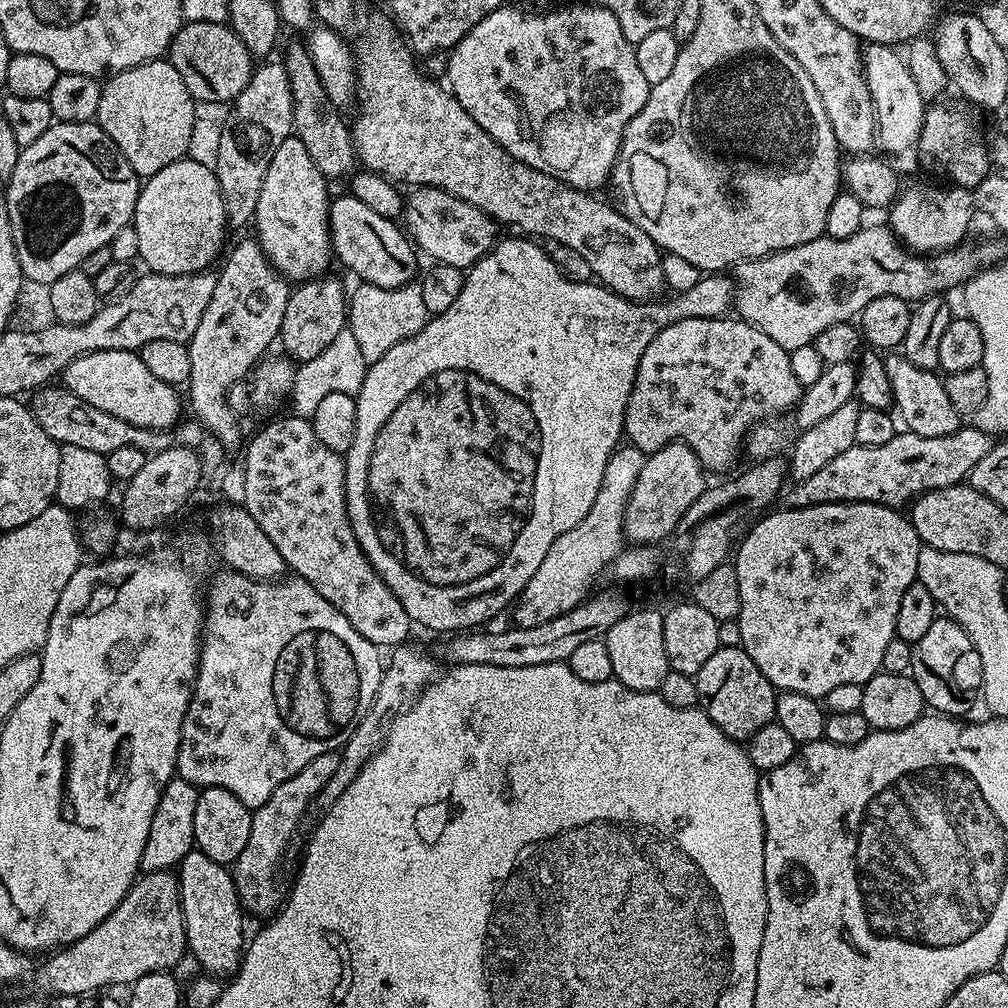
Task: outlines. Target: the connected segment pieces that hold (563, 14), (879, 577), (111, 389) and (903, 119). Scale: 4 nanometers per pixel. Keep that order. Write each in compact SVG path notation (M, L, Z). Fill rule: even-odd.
M588 2L585 8L580 4L572 4L569 8L556 8L553 12L527 12L524 8L505 6L482 18L482 22L478 22L474 30L466 33L451 48L447 56L446 84L456 101L466 110L466 114L470 114L470 118L474 118L474 122L478 122L478 126L482 126L482 130L486 130L486 134L490 134L490 138L494 138L494 142L498 142L498 146L502 146L511 156L518 158L518 162L526 162L526 166L534 170L542 170L542 174L550 174L563 184L569 184L575 188L600 190L596 188L609 183L612 169L616 166L616 159L620 156L620 143L624 141L626 126L630 118L634 118L634 114L638 114L638 110L646 106L650 87L650 82L640 69L637 49L628 41L626 34L622 34L622 26L618 26L618 18L614 18L610 10L598 6L595 2Z
M854 502L853 504L823 504L822 506L806 506L805 508L789 508L787 506L781 508L781 512L772 510L767 514L761 515L759 519L743 533L742 539L739 541L738 547L734 552L734 563L736 566L736 573L738 574L738 590L742 594L740 615L738 617L738 623L742 630L742 642L740 643L740 647L743 648L746 654L750 654L750 658L754 658L754 666L758 666L758 670L762 670L762 674L766 674L766 678L772 683L772 687L781 692L797 692L798 694L806 694L807 696L825 698L824 696L830 695L831 692L836 692L839 688L848 688L851 684L862 686L871 676L875 676L877 672L881 671L882 653L885 652L886 646L891 640L897 639L896 623L898 622L898 606L902 602L902 594L906 594L906 589L910 587L910 585L917 583L916 575L918 574L918 562L922 558L922 552L920 552L922 551L922 545L918 538L918 534L914 530L911 519L909 519L903 511L895 508L887 508L881 504Z
M102 350L74 358L64 368L62 384L78 394L82 402L90 402L90 406L98 406L98 410L114 418L122 418L122 422L130 422L130 426L168 430L181 419L181 393L179 396L173 385L161 382L155 374L150 374L135 351Z
M869 43L862 52L864 77L876 111L878 144L888 152L904 152L907 148L909 151L915 145L924 125L926 111L926 99L918 92L908 64L902 59L901 53L899 56L896 51L895 47L886 44Z

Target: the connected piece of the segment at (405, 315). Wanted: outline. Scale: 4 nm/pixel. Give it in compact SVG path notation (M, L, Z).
M413 282L406 287L386 288L373 284L359 283L348 298L348 327L358 346L362 358L368 365L373 364L390 350L391 346L412 337L428 324L430 315L426 310L419 283Z

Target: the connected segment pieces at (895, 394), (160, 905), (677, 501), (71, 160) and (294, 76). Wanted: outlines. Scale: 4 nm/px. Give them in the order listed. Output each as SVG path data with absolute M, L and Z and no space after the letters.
M903 354L885 355L883 362L886 375L890 378L892 402L898 413L899 423L907 431L922 438L942 438L942 434L954 434L954 430L962 427L962 417L958 410L954 410L954 405L944 389L943 379L936 372L918 370L918 366L912 365Z
M169 870L167 872L146 872L143 873L137 879L136 883L132 885L132 889L126 894L126 898L113 912L108 915L104 921L98 926L94 926L94 930L90 930L90 934L86 934L82 938L78 938L74 943L67 945L59 950L53 951L51 955L47 957L48 960L40 969L33 971L30 976L32 980L32 988L36 992L41 992L41 997L51 998L54 996L74 996L77 998L87 997L88 992L96 992L99 988L108 988L104 990L112 990L115 984L124 984L124 986L130 986L138 978L142 978L146 974L151 972L167 972L175 969L175 964L179 962L183 956L186 956L188 952L188 939L186 938L186 926L184 925L184 915L182 914L182 902L180 901L180 881L175 871Z
M683 442L667 444L662 450L651 453L642 466L642 474L638 474L638 482L634 482L634 490L630 494L630 502L626 502L624 515L624 534L633 545L656 546L659 540L673 535L684 512L706 487L706 470L698 462L694 450Z
M89 122L87 124L53 123L52 128L46 130L46 134L42 134L42 138L38 138L38 142L30 142L30 146L21 148L18 166L14 166L14 174L6 182L6 188L8 189L3 193L8 203L8 221L10 222L10 230L14 238L14 250L18 254L18 266L20 267L21 277L25 281L33 280L34 283L41 284L41 286L53 284L58 278L62 278L62 274L77 271L82 258L87 258L92 251L109 247L114 234L118 234L118 230L131 225L141 183L141 177L137 176L128 159L122 155L116 143L100 129L99 123L96 122Z
M303 42L289 44L282 63L290 80L292 94L293 135L302 142L314 166L318 167L325 178L334 180L342 176L351 175L357 165L356 151L352 142L352 133L346 120L338 114L337 105L330 102L321 78L314 68L307 45Z

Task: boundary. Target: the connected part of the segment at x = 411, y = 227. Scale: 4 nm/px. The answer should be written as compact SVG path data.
M416 186L407 193L404 202L403 227L413 245L437 264L449 264L467 270L492 249L498 239L498 225L478 206L446 194L446 190Z

